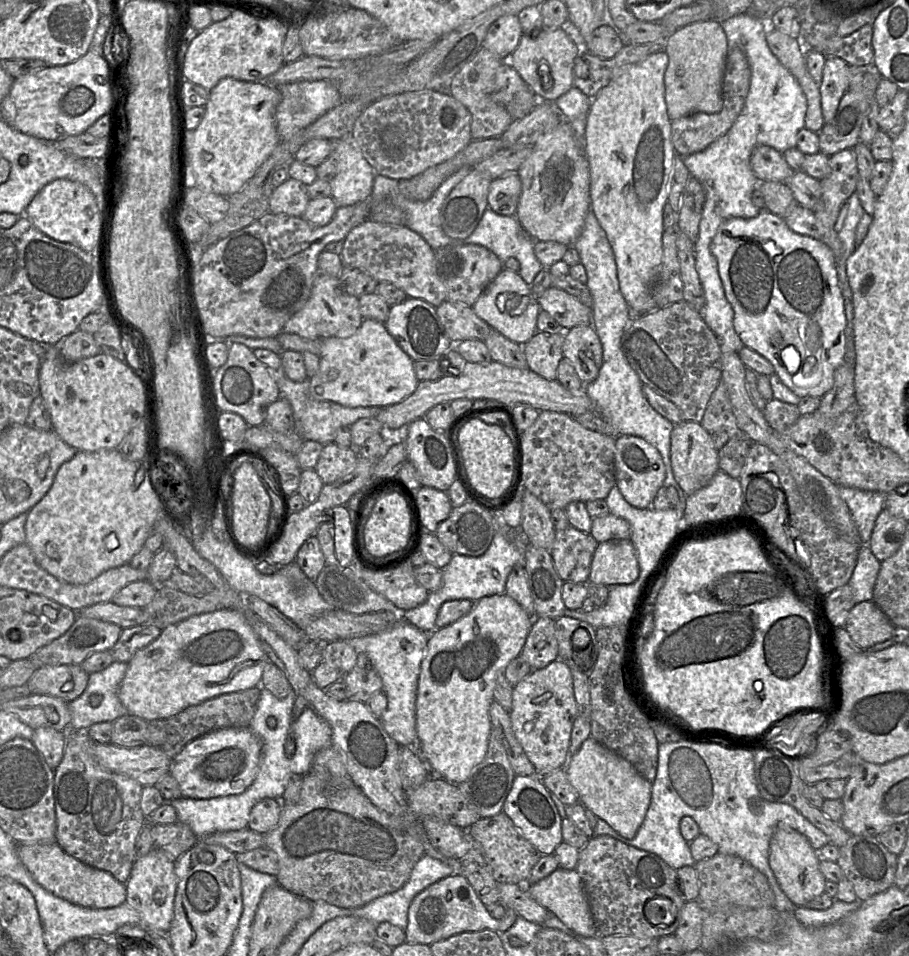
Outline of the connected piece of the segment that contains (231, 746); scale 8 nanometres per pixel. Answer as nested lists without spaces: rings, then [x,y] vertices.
[[[226,728],[211,732],[188,743],[173,759],[170,774],[179,784],[183,798],[211,799],[237,795],[253,783],[260,762],[261,743],[250,728]]]

